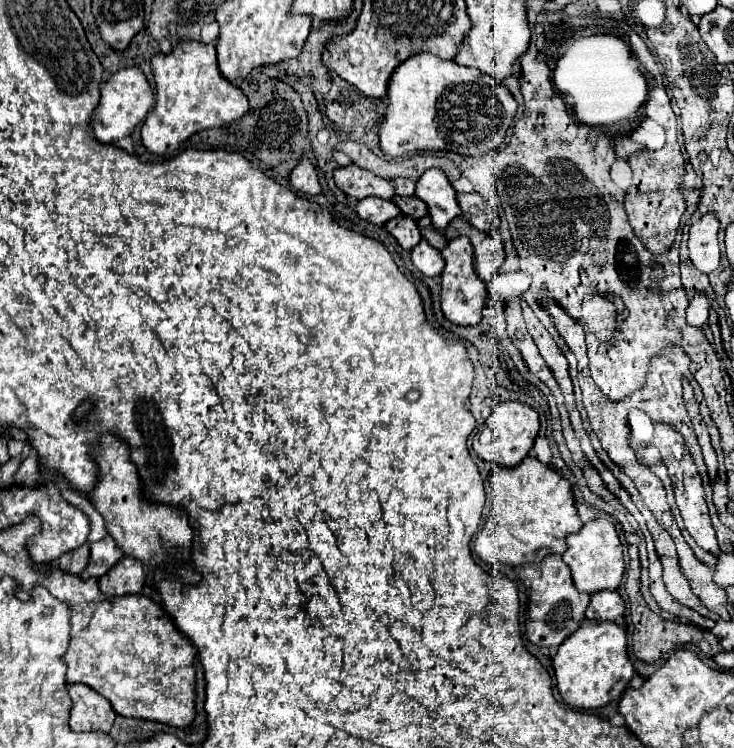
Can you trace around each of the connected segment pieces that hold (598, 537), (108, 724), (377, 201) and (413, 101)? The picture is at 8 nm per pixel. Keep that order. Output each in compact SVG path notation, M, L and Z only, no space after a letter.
M590 520L586 522L576 534L566 538L568 550L562 554L564 562L572 570L572 580L578 592L594 594L600 590L616 590L620 586L624 574L624 560L622 560L622 544L618 532L610 520Z
M70 684L68 692L72 698L70 728L74 732L110 732L116 712L104 696L86 684Z
M370 196L370 198L364 198L364 200L358 202L356 212L358 212L360 218L364 218L368 222L384 224L390 218L398 216L400 214L400 208L394 204L394 200L382 200L382 198Z
M428 52L410 56L410 60L404 60L394 70L382 102L386 104L386 114L378 132L380 148L392 158L416 150L458 152L462 156L486 154L504 142L506 130L518 110L506 84L494 80L494 76Z

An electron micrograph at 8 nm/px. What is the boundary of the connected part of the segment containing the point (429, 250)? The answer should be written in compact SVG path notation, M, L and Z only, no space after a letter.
M422 240L418 246L412 248L412 262L414 266L424 274L424 276L438 276L444 270L444 260L442 254L432 248L426 240Z

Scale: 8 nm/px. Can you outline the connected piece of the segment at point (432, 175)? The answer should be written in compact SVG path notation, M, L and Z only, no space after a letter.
M430 168L424 172L424 176L420 176L416 184L416 196L426 202L436 230L444 230L452 218L460 216L456 192L446 174L438 168Z

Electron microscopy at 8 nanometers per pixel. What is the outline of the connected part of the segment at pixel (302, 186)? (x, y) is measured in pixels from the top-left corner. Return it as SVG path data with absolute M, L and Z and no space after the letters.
M302 158L300 160L300 164L292 170L292 174L290 174L290 184L296 188L296 190L300 190L300 192L304 192L304 194L310 194L310 196L314 196L314 194L320 194L320 182L318 182L318 174L316 174L316 168L312 166L312 162L308 160L308 158Z

